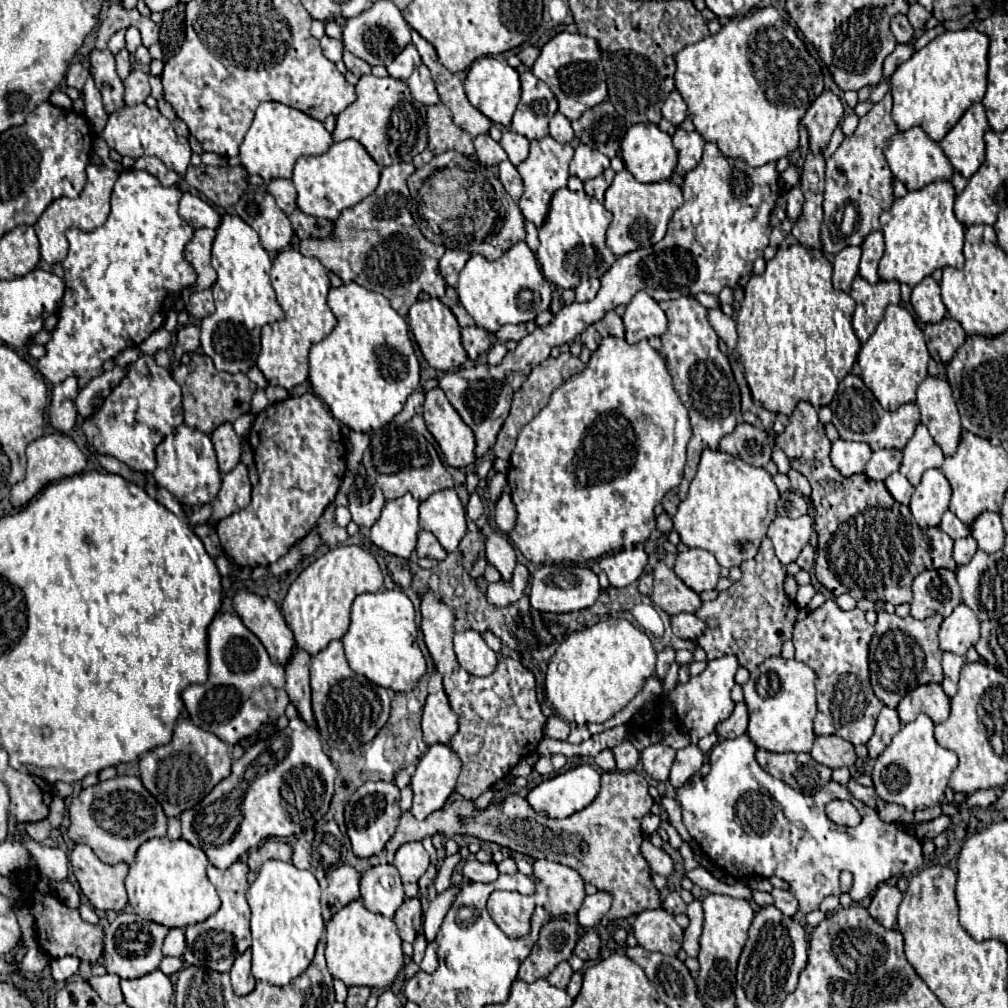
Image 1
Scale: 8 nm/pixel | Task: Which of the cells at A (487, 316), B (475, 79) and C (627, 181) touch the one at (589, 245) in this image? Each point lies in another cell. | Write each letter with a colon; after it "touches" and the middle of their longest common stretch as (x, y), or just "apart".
A: touches (541, 269)
B: apart
C: touches (607, 229)

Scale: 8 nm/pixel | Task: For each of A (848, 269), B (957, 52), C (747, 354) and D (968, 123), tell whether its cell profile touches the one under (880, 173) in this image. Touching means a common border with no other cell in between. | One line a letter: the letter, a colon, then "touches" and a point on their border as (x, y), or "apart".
A: touches (852, 245)
B: touches (891, 111)
C: touches (824, 252)
D: apart

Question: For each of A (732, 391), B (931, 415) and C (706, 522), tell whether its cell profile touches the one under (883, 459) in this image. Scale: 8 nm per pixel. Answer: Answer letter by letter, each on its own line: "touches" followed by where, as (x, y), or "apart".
A: apart
B: apart
C: apart

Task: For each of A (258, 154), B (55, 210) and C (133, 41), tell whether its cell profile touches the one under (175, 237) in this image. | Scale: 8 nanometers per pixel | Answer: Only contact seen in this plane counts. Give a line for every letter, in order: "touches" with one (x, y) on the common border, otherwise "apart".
A: apart
B: touches (94, 228)
C: apart

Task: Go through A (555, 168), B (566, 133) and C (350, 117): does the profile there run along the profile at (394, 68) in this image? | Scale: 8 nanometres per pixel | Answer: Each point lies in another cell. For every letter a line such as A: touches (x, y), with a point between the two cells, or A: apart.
A: apart
B: apart
C: touches (397, 78)

